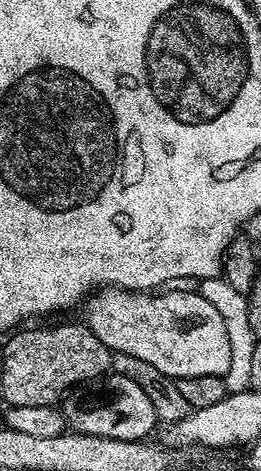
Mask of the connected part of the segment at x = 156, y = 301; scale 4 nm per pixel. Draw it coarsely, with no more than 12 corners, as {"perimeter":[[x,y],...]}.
{"perimeter":[[97,291],[89,330],[171,378],[231,367],[198,291]]}

